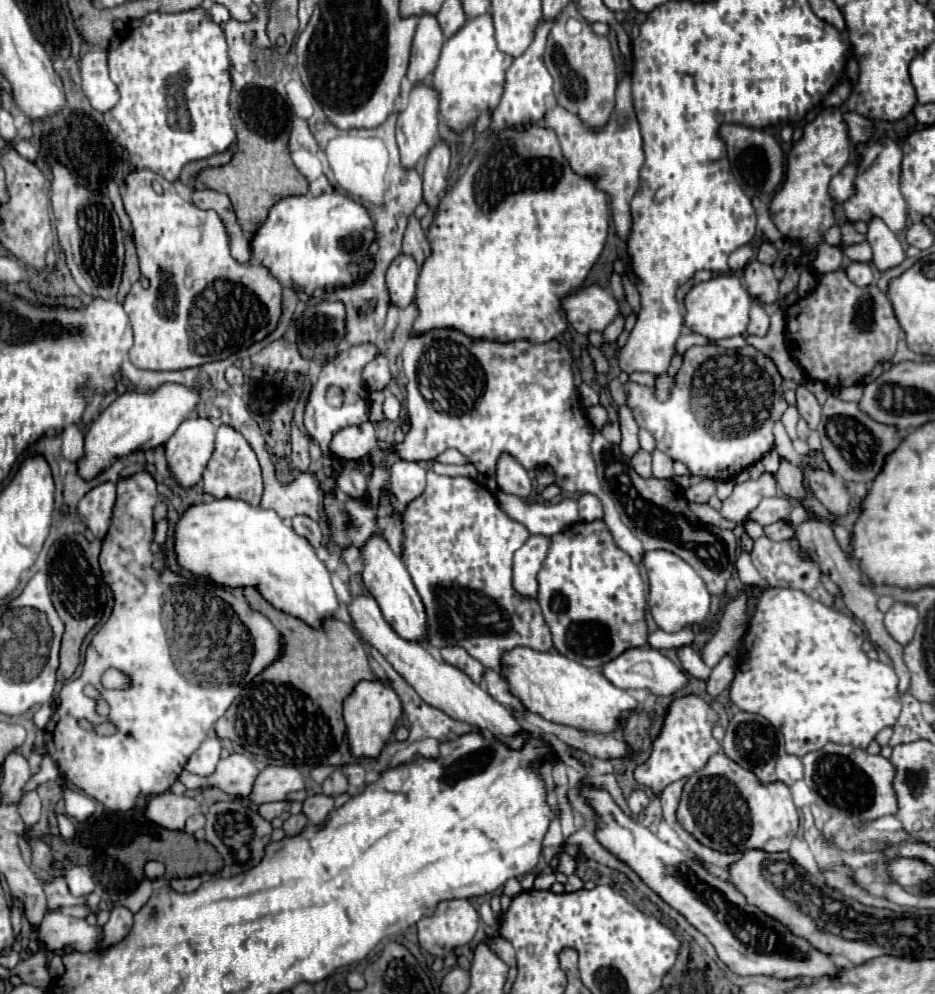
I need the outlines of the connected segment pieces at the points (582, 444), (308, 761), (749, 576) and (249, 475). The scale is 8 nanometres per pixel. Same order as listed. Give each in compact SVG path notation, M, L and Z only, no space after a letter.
M433 329L433 331L425 333L425 335L417 335L417 337L411 335L411 337L409 337L409 341L407 341L407 345L405 345L405 349L403 349L403 369L405 369L405 375L407 375L407 379L409 379L409 383L407 383L407 405L419 405L419 407L417 407L417 421L411 419L411 431L405 435L403 443L379 441L375 435L373 423L363 423L363 425L359 425L359 427L345 427L345 429L341 429L339 433L333 435L333 439L331 439L331 443L329 443L329 453L331 453L333 457L343 459L343 461L357 461L357 459L363 459L363 457L371 455L373 449L379 449L379 451L393 451L393 453L397 453L397 455L399 455L401 459L405 459L405 461L429 461L429 459L435 459L437 455L441 455L445 449L451 447L457 450L459 449L458 451L461 451L471 463L475 463L475 467L477 467L483 475L489 475L489 477L495 475L497 461L499 461L499 457L501 457L503 453L507 453L507 455L511 455L513 459L517 459L527 471L529 471L529 469L537 469L537 465L539 465L539 467L551 467L553 461L555 461L555 483L561 487L561 491L571 493L571 495L573 495L573 493L593 493L593 495L597 495L603 505L603 520L607 527L611 529L615 543L617 543L617 545L619 545L637 565L643 561L645 549L643 549L641 541L623 525L623 521L621 521L619 511L617 511L613 499L601 489L601 483L599 483L599 479L597 479L597 467L595 467L593 453L591 453L593 431L591 431L591 425L589 425L589 421L587 421L587 415L585 415L585 411L583 411L581 401L577 403L577 387L575 387L575 383L573 383L573 359L571 359L569 349L567 349L563 343L561 343L561 347L559 347L559 341L549 341L549 343L541 343L541 345L535 345L535 343L529 343L529 341L491 343L491 341L481 341L481 339L479 339L479 341L477 341L477 339L469 339L467 335L463 335L463 333L459 333L459 331L453 331L453 329Z
M245 587L243 589L249 605L257 609L259 613L267 615L275 627L279 627L281 635L285 637L285 653L281 659L277 659L271 667L267 667L261 675L253 679L247 689L241 691L241 695L233 701L233 705L227 709L227 713L217 721L215 731L221 739L231 739L237 745L241 745L245 751L253 755L263 755L273 761L279 761L283 765L295 765L295 767L317 767L329 763L329 757L333 753L345 755L345 721L343 721L343 699L349 691L355 689L357 681L377 681L377 675L373 673L369 665L367 651L361 643L361 639L355 635L353 627L349 623L343 623L335 617L327 617L321 627L309 627L303 625L301 619L291 617L279 609L275 609L267 599L259 595L257 589Z
M741 553L735 565L737 565L739 577L741 577L741 581L743 581L743 583L747 583L747 585L761 585L761 587L765 587L765 581L763 581L763 577L757 573L757 569L753 567L749 553Z
M221 425L217 429L215 449L213 449L213 455L203 473L203 489L205 489L205 493L209 493L217 499L233 497L233 499L241 499L253 507L257 507L261 501L263 483L261 483L261 469L259 469L257 457L253 453L253 449L249 447L249 443L243 439L243 435L227 425Z

